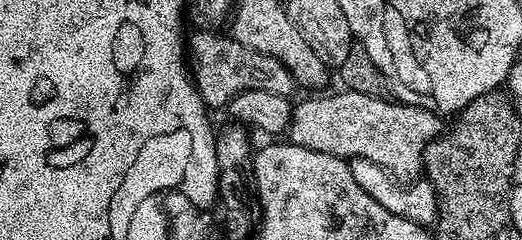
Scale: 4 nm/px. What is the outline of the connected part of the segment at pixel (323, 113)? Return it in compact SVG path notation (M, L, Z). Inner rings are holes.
M342 89L340 93L329 94L326 98L305 96L309 98L303 99L301 103L298 101L293 107L293 119L289 122L288 141L303 148L311 148L315 152L327 152L336 158L346 160L366 158L379 164L402 184L412 184L418 181L423 174L425 148L435 137L434 114L418 106L408 106L406 102L390 100L388 97L363 96L363 92L351 92L346 89Z

